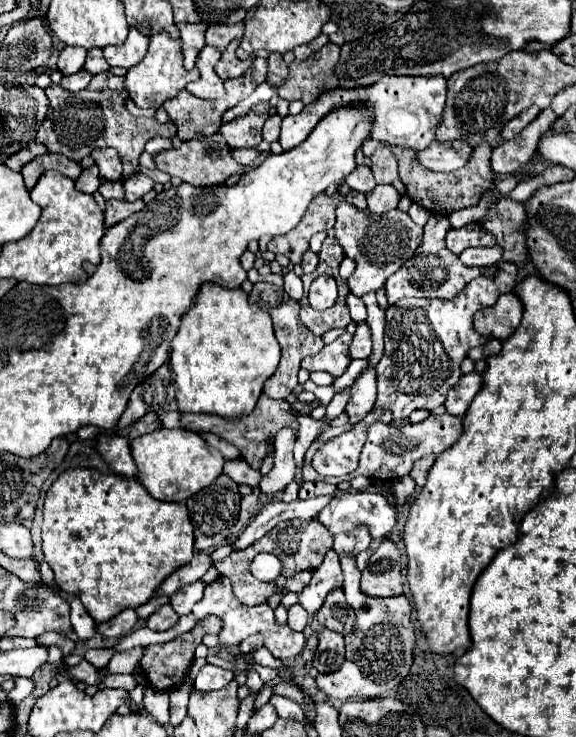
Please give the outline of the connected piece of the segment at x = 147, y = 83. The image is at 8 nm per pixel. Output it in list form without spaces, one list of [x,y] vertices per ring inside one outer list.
[[[165,31],[157,33],[151,37],[149,41],[149,51],[147,57],[131,67],[125,75],[125,91],[129,93],[129,97],[135,101],[137,107],[153,107],[159,109],[167,99],[175,97],[181,89],[185,89],[187,83],[197,81],[199,79],[199,71],[187,71],[183,67],[183,53],[181,53],[181,41],[179,39],[171,39]]]

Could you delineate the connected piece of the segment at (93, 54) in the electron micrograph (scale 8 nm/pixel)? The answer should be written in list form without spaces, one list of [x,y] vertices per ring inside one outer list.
[[[95,49],[95,51],[87,51],[85,69],[87,69],[91,75],[97,75],[97,73],[109,71],[109,63],[103,59],[103,51],[101,51],[101,49]]]

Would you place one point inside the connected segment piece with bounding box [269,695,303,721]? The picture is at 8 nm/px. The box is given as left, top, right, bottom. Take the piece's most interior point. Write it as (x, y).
(285, 707)

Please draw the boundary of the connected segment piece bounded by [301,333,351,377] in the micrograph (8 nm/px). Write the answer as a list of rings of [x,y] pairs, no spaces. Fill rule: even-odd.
[[[343,333],[333,343],[325,345],[317,355],[311,355],[311,357],[303,359],[301,367],[307,369],[309,373],[311,371],[327,371],[333,377],[339,377],[339,375],[343,375],[343,371],[351,363],[349,345],[351,345],[351,335]]]

